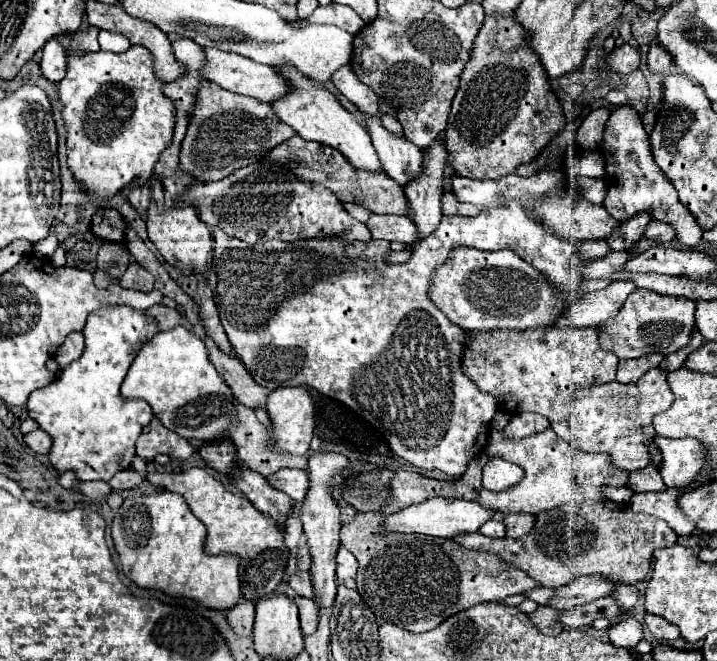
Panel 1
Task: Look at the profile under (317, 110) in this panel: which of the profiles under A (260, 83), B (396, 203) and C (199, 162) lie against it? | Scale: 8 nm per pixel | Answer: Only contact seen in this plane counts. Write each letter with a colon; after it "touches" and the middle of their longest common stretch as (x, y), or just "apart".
A: touches (286, 81)
B: touches (339, 152)
C: touches (281, 121)

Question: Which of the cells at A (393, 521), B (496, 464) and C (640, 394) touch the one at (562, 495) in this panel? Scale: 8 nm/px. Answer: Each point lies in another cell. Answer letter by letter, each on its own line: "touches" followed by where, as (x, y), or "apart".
A: touches (487, 507)
B: touches (515, 464)
C: touches (589, 452)

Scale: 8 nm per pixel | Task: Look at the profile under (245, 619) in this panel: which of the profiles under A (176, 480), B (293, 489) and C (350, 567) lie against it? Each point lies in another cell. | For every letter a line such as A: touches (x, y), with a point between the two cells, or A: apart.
A: touches (248, 600)
B: apart
C: apart

